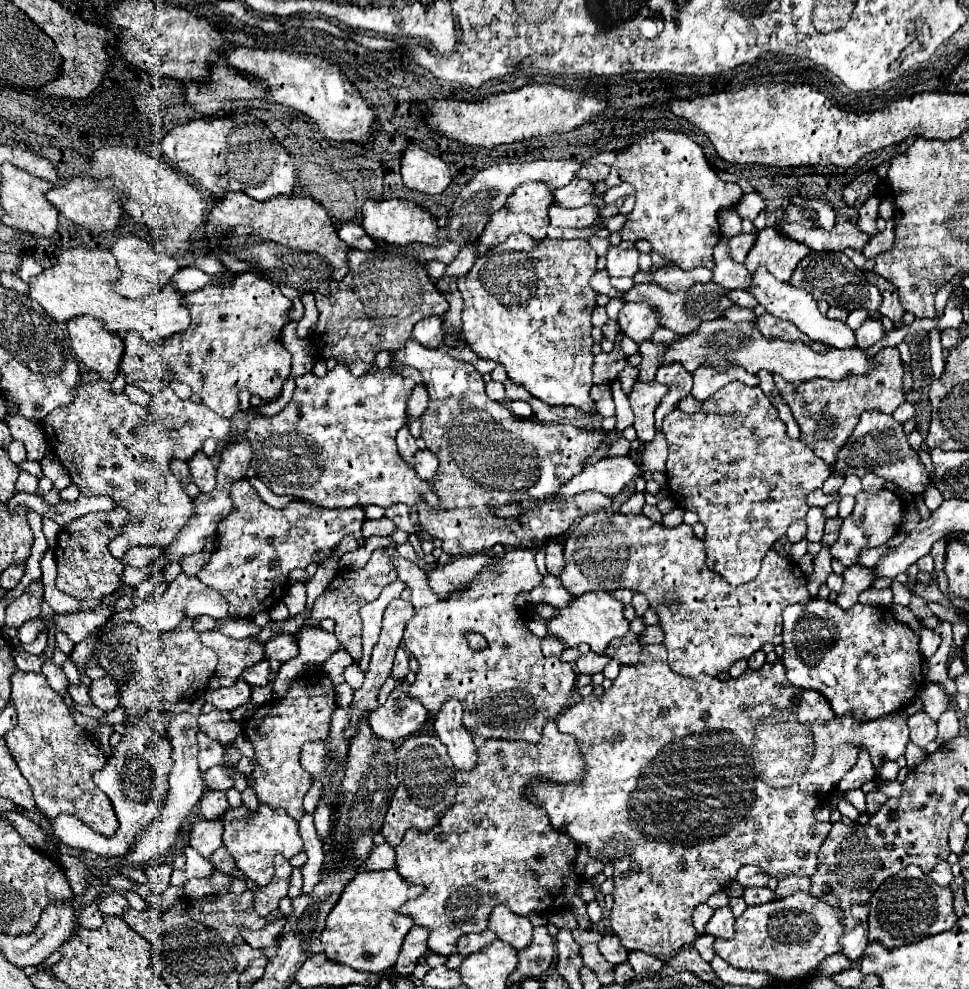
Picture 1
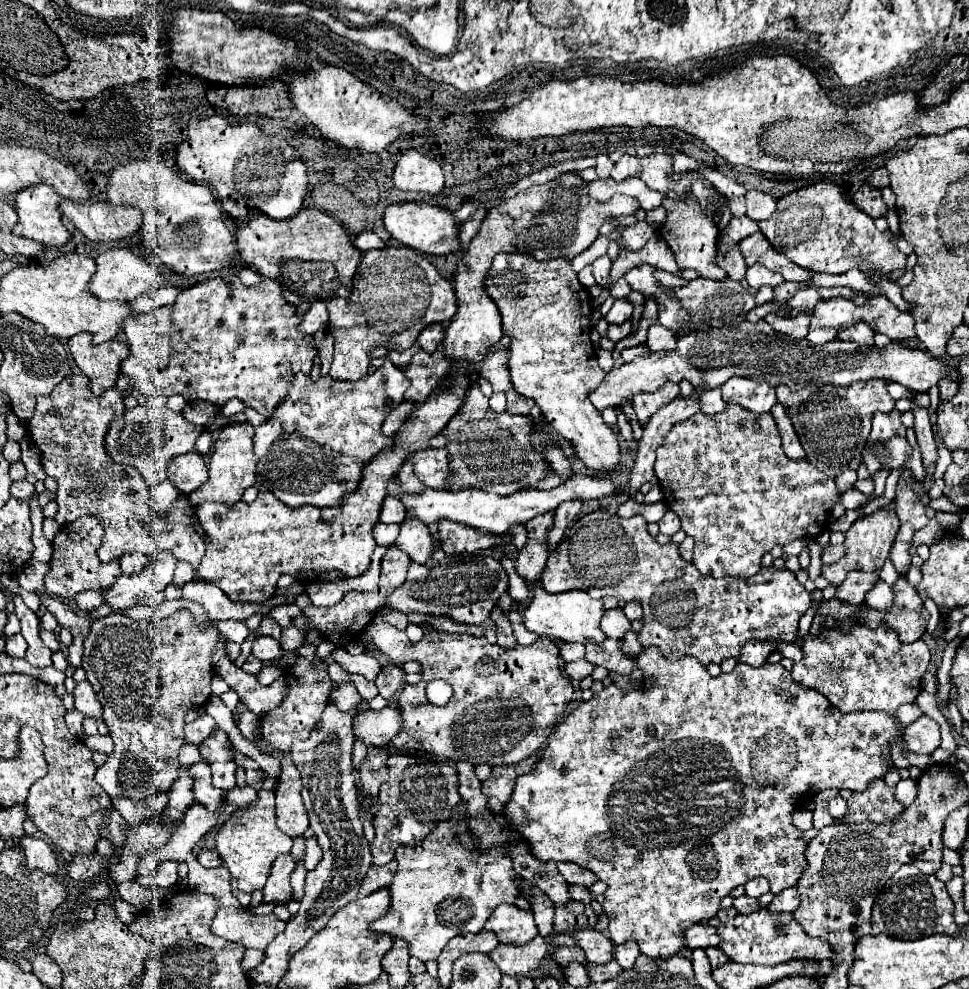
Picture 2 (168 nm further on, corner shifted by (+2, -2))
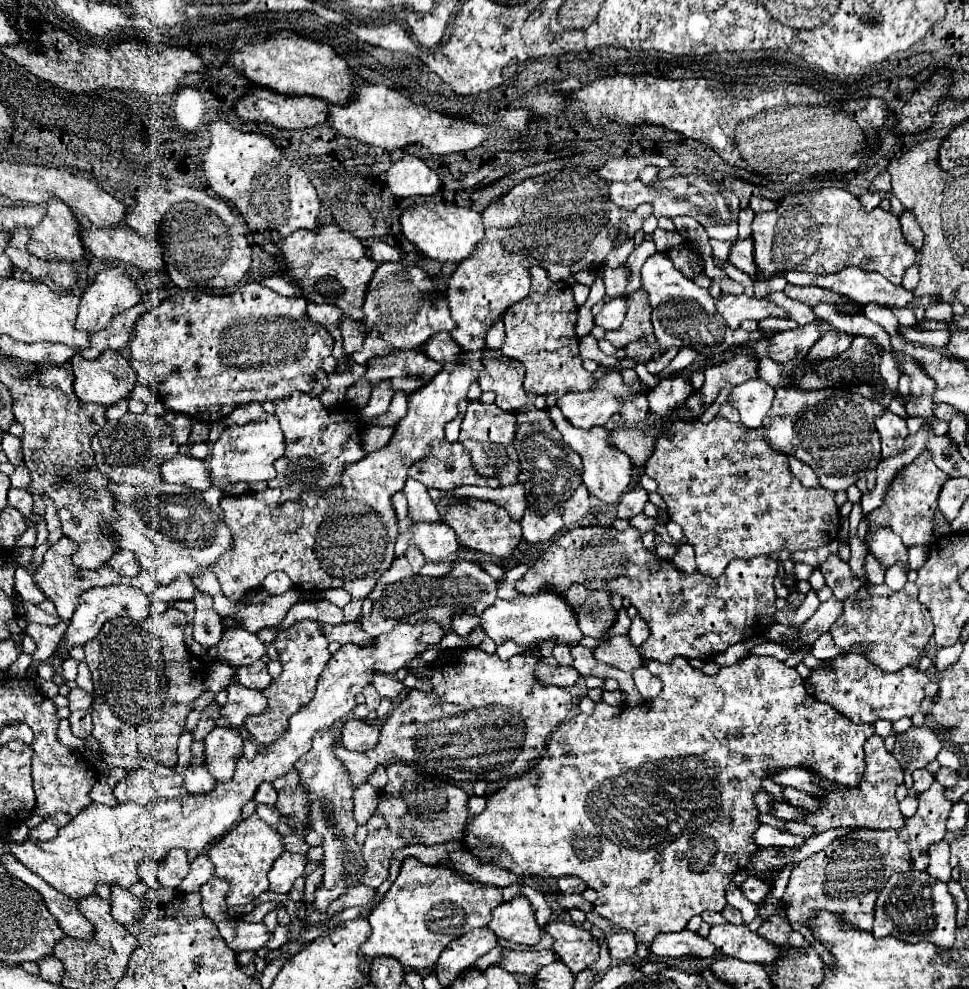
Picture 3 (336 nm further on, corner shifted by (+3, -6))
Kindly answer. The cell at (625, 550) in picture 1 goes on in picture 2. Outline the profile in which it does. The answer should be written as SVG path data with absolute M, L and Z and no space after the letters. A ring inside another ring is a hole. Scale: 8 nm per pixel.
M604 510L584 514L566 528L566 538L562 538L558 550L548 558L546 574L542 574L542 586L546 592L554 594L566 590L586 590L596 600L612 596L618 601L639 602L644 606L644 620L642 620L644 628L640 636L644 646L656 644L662 650L662 656L670 662L680 660L684 656L694 656L704 666L710 662L720 664L724 658L738 656L742 646L752 638L764 642L796 640L798 620L812 604L812 596L796 580L796 574L790 572L788 568L784 570L778 570L774 566L762 568L754 578L748 580L706 578L696 570L692 562L680 556L676 542L664 546L658 544L656 538L648 534L646 520L642 516L632 516L626 520L620 518L618 514L608 514Z

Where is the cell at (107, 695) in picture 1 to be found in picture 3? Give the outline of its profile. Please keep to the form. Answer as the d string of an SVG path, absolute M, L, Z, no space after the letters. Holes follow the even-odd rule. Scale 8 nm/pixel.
M75 688L75 690L71 690L69 694L67 694L67 700L69 700L69 710L73 712L73 710L89 710L91 708L91 704L93 704L93 698L85 692L85 690L81 690L81 688Z

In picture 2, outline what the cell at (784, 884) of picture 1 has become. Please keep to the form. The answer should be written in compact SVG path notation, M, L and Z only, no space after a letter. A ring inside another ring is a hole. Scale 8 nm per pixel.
M790 886L774 896L774 900L768 904L768 910L770 912L794 912L798 908L798 902L800 902L798 888Z

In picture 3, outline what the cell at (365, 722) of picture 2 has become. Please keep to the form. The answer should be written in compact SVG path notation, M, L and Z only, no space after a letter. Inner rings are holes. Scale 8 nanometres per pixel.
M349 718L341 726L341 744L347 750L369 750L377 744L379 738L379 726L369 724L365 720Z

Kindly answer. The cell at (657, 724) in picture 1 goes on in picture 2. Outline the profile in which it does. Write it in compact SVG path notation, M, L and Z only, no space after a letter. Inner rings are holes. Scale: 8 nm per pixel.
M648 646L638 654L636 660L638 668L642 670L642 686L636 690L622 690L618 684L606 686L602 692L594 694L588 702L582 702L564 722L560 722L550 736L550 744L542 752L542 760L538 762L536 770L518 776L516 788L512 792L510 802L504 808L504 816L518 828L518 832L528 840L532 852L540 860L554 860L554 862L576 862L582 868L592 870L602 882L608 884L604 892L604 912L610 918L610 940L614 944L624 944L634 940L640 946L640 952L648 958L670 958L686 948L684 932L698 924L702 918L716 916L720 908L720 898L728 896L732 888L744 884L754 876L764 876L770 882L770 890L774 894L782 892L788 886L794 886L806 868L804 850L808 842L802 838L802 830L792 824L792 814L800 808L810 794L816 794L824 788L848 788L854 792L864 792L872 780L884 778L888 770L894 766L890 756L884 754L884 748L890 748L890 742L900 738L904 726L896 720L896 716L882 714L882 712L850 712L842 714L834 710L826 698L814 690L806 690L804 686L794 686L790 682L790 672L778 664L762 664L758 668L740 662L730 674L720 674L718 678L706 672L696 658L680 658L676 662L664 660L656 646ZM770 730L782 730L782 734L790 734L794 738L794 770L782 778L782 782L770 782L770 786L762 786L762 782L754 782L754 754L758 754L758 746L762 746L762 738L770 734Z

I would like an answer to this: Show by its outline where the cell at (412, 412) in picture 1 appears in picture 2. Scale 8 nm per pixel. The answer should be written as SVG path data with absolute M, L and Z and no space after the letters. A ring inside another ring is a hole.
M404 400L398 408L394 408L394 410L388 414L386 422L384 422L386 434L396 434L396 432L402 428L402 422L406 422L406 420L410 418L410 412L414 410L414 406L416 406L414 402Z

